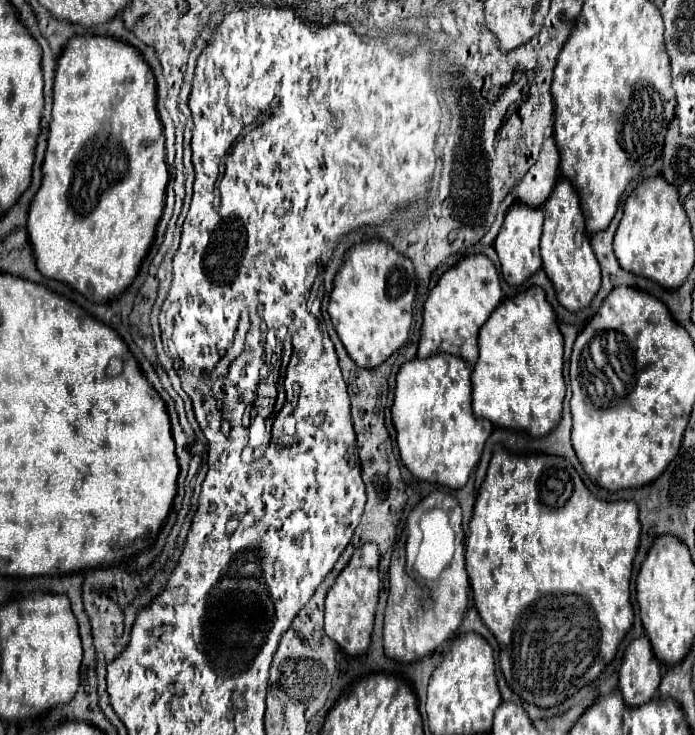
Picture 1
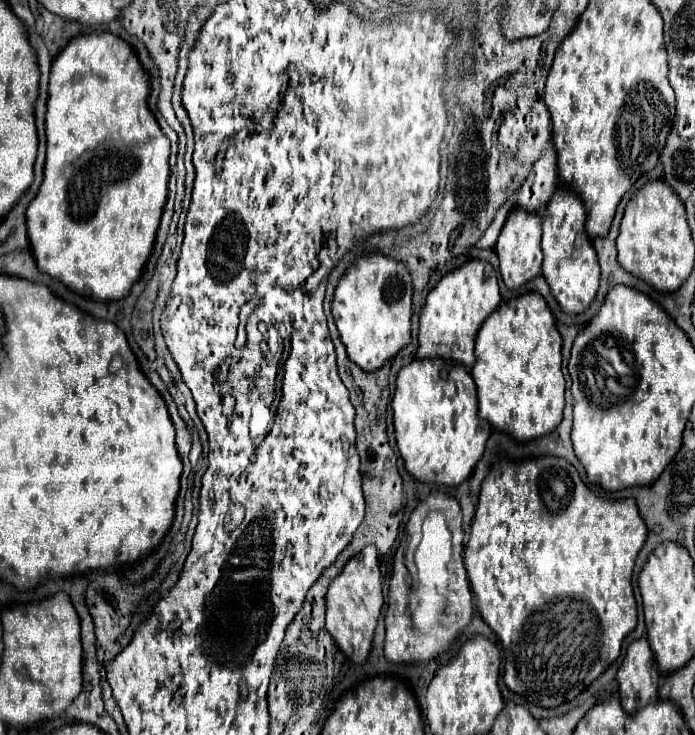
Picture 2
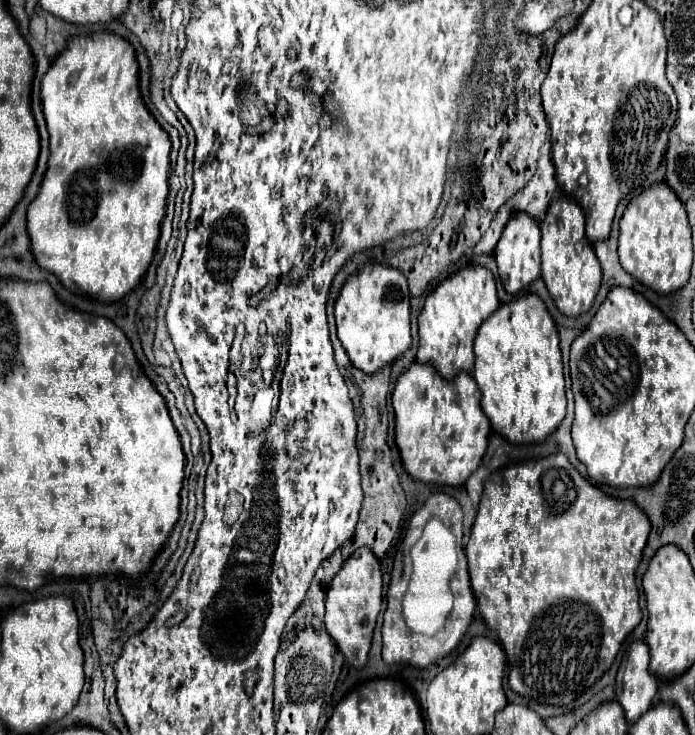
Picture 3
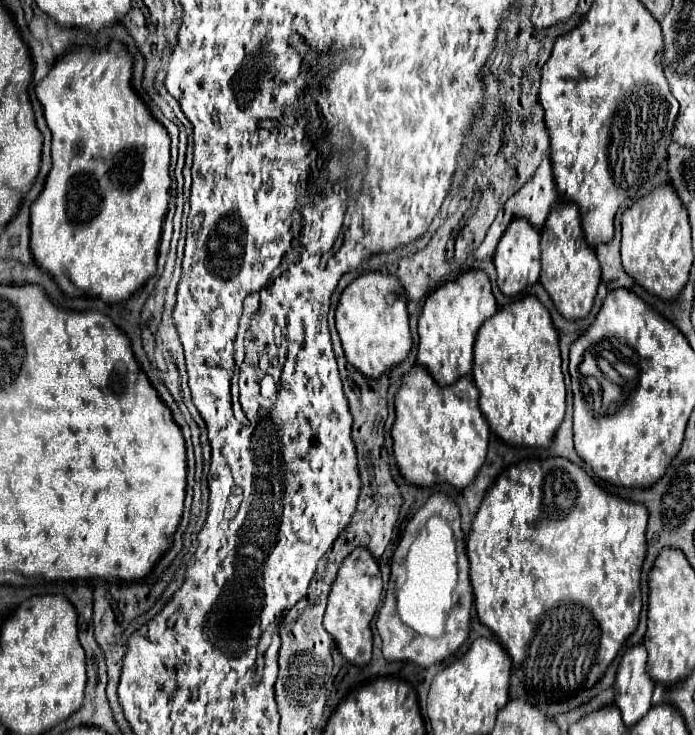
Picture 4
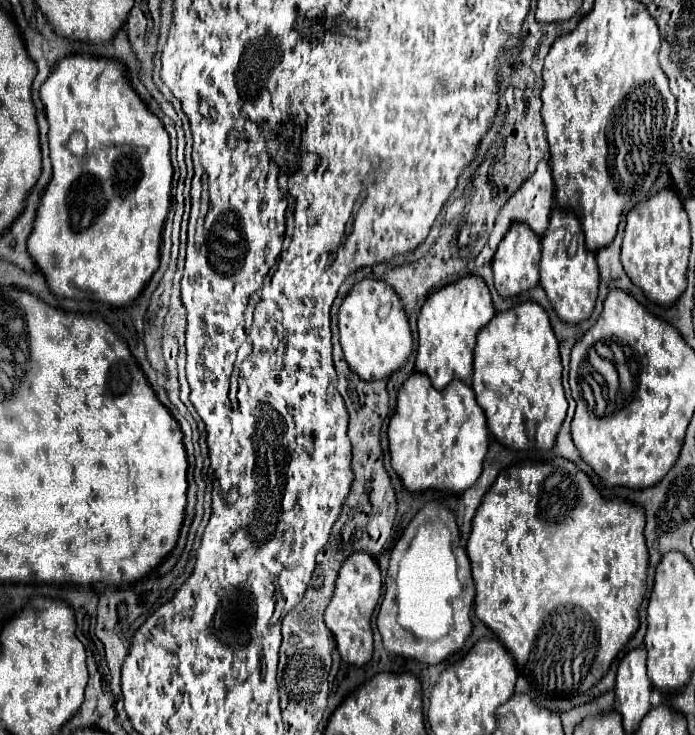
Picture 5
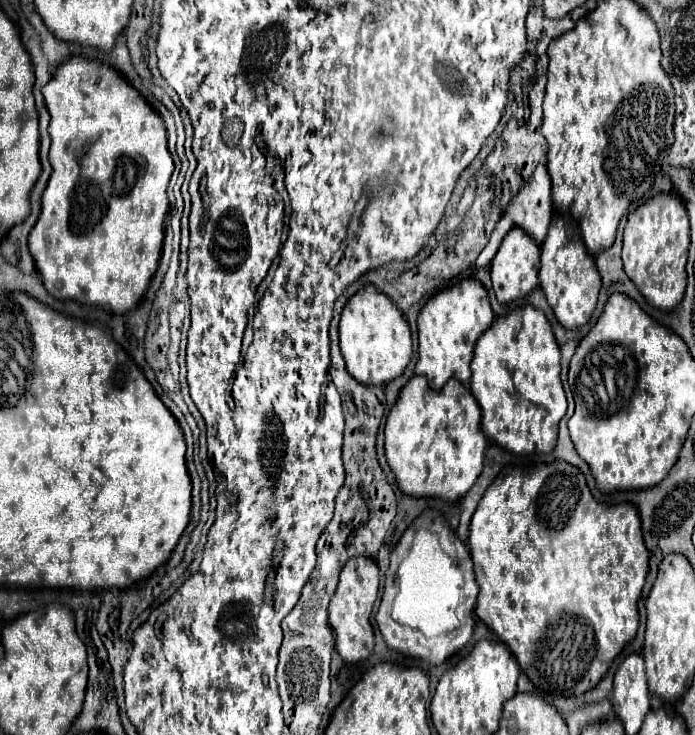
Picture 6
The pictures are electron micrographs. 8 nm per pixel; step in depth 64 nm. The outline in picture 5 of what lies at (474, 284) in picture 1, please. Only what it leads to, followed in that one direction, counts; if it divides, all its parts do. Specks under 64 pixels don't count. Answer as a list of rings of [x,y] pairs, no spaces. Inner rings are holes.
[[[464,276],[454,284],[436,290],[418,314],[418,356],[416,372],[430,378],[432,386],[442,390],[450,380],[472,376],[472,352],[476,334],[494,318],[494,306],[488,286],[478,276]]]

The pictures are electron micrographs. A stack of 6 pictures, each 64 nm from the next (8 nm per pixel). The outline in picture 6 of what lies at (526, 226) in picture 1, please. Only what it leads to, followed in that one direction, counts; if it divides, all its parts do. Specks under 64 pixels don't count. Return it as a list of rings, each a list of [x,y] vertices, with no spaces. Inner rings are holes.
[[[512,228],[508,236],[502,240],[494,260],[492,260],[492,288],[496,292],[496,300],[500,304],[508,304],[512,300],[528,296],[538,286],[538,270],[540,270],[540,246],[522,232],[520,228]]]

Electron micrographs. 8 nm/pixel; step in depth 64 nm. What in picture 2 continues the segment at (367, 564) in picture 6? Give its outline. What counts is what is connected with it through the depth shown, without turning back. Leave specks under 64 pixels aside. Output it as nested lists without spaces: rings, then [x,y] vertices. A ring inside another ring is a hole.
[[[366,546],[362,552],[348,560],[344,570],[332,580],[326,594],[326,630],[344,652],[344,656],[354,664],[364,664],[368,658],[382,604],[384,600],[378,552],[374,546]]]

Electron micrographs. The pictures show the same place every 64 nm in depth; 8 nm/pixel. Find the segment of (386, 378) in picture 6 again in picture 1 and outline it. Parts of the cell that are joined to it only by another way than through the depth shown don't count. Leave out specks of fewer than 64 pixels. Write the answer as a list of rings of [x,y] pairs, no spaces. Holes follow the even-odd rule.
[[[372,240],[350,250],[344,266],[336,274],[328,312],[344,348],[360,368],[376,368],[398,348],[406,346],[414,296],[414,266],[406,256],[390,248],[390,244]]]

